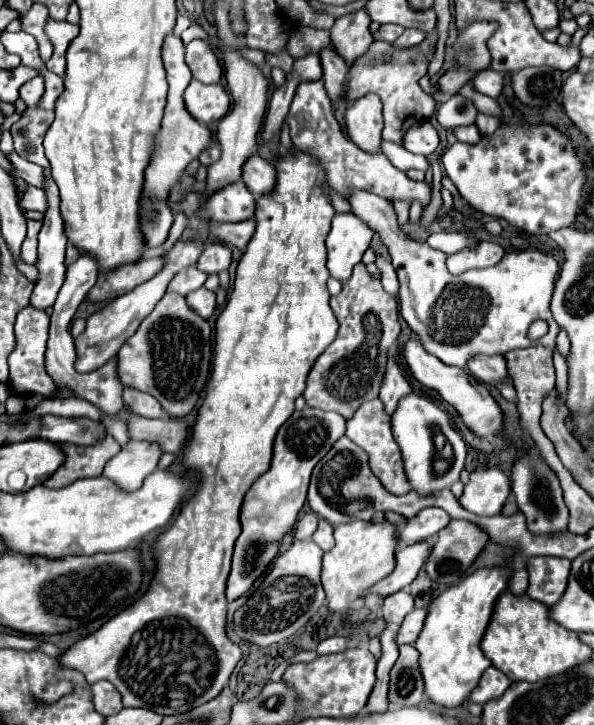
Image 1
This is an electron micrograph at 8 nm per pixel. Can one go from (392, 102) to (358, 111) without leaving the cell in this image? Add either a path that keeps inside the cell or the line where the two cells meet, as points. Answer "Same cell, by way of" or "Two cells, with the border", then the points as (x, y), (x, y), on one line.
Two cells, with the border (348, 104), (355, 102), (355, 100), (360, 100), (366, 95), (377, 95), (378, 99), (381, 99), (382, 115), (384, 118), (382, 141)

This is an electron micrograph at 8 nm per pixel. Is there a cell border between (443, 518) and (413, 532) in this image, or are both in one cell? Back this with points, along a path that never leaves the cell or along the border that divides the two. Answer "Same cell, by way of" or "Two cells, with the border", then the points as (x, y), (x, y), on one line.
Same cell, by way of (429, 526)

